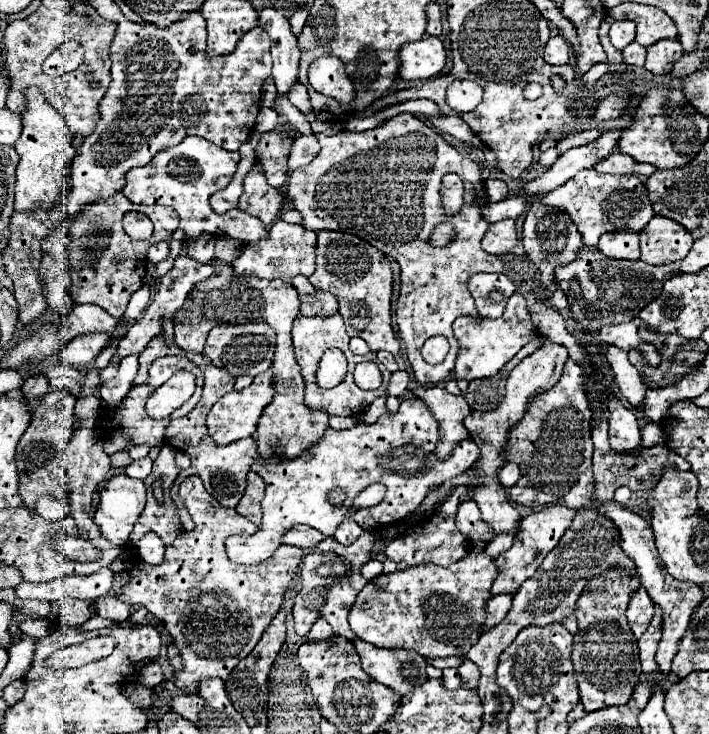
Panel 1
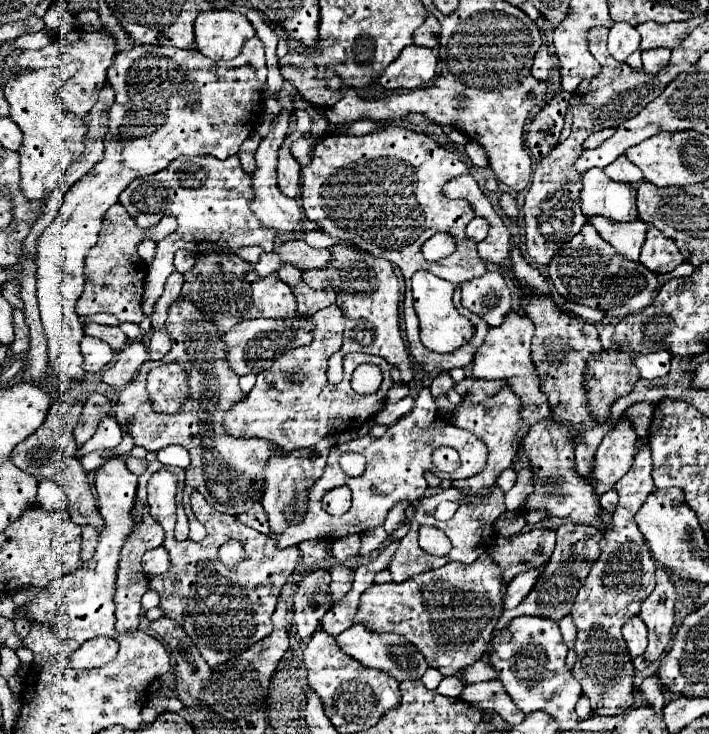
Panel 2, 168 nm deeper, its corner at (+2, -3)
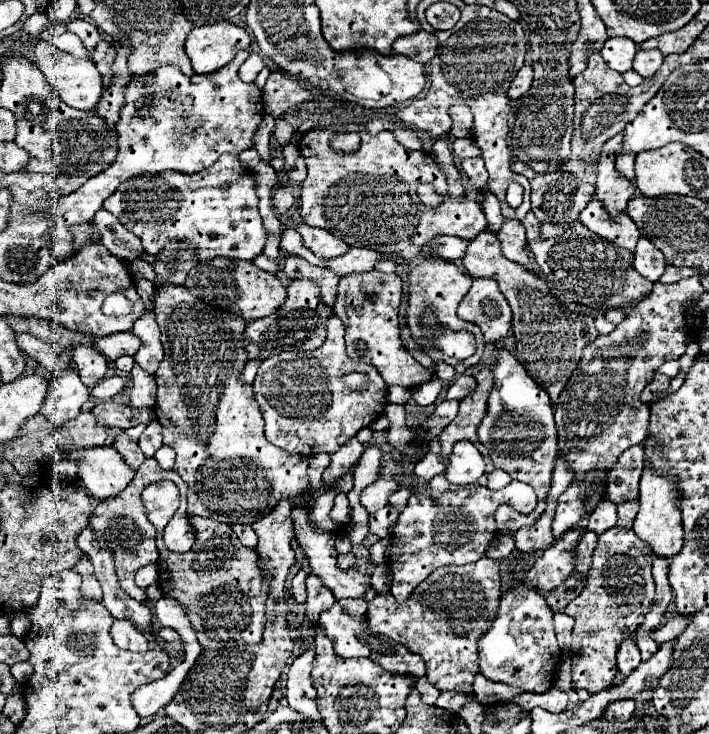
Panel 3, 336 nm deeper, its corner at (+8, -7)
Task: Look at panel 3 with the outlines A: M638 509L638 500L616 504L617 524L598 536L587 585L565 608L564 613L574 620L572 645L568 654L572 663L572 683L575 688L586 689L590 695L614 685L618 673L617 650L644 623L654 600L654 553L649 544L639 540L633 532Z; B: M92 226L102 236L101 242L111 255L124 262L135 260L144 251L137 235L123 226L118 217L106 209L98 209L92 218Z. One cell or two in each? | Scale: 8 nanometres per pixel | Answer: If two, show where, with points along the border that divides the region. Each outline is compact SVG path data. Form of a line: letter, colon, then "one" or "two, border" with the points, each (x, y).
A: one
B: one

